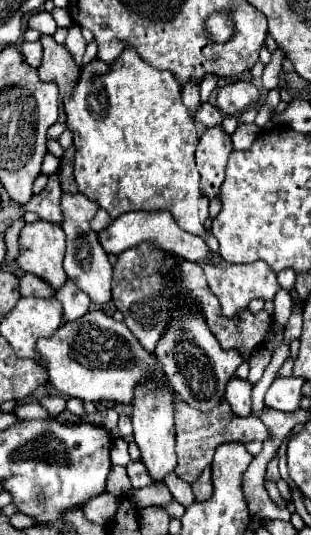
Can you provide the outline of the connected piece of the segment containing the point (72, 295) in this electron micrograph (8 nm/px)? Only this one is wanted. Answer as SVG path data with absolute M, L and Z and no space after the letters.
M68 279L66 285L56 293L58 301L64 307L64 321L76 321L80 317L84 317L84 313L88 313L90 309L90 299L86 293L82 293L80 289L76 289L76 285Z

